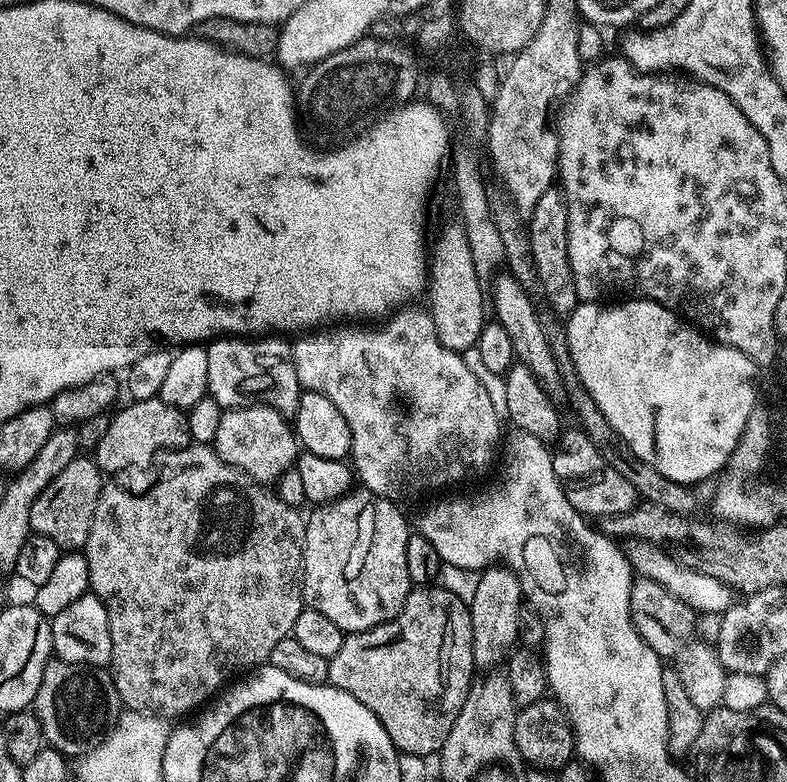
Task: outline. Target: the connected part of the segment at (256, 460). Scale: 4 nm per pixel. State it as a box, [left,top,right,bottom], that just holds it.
[214,402,298,486]

